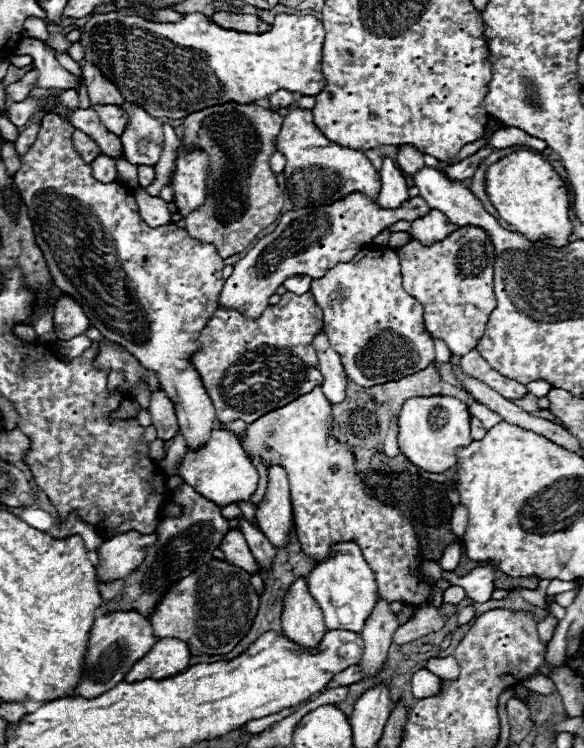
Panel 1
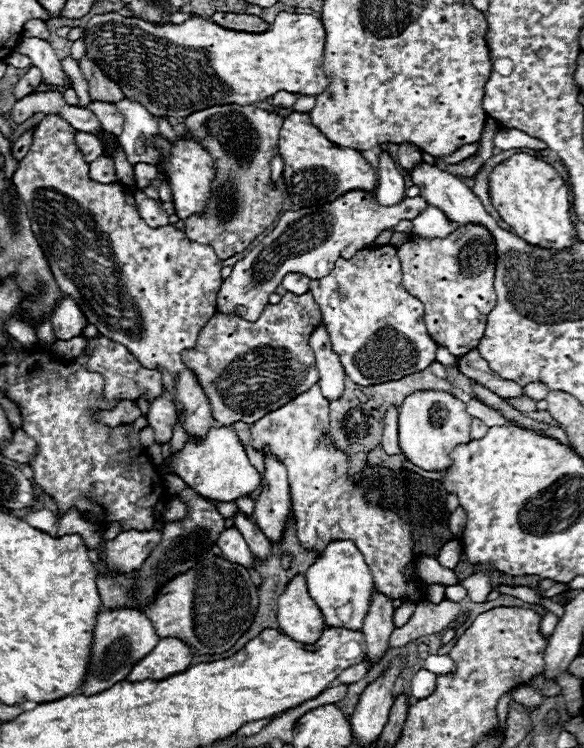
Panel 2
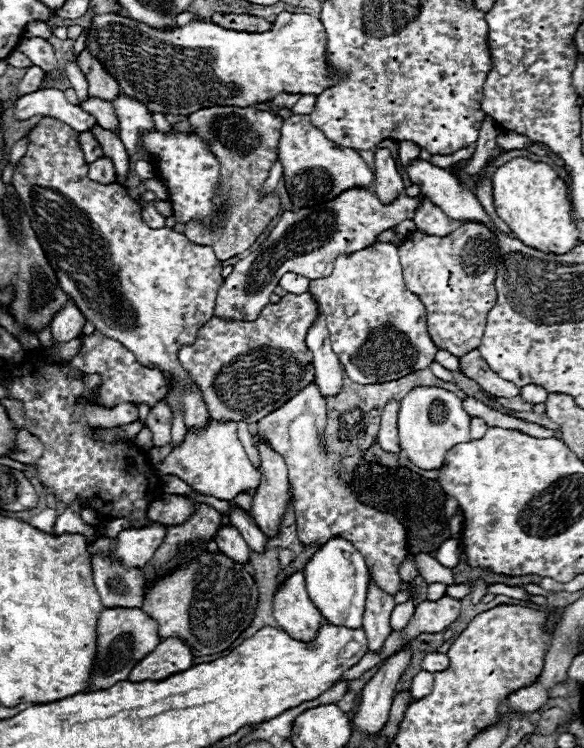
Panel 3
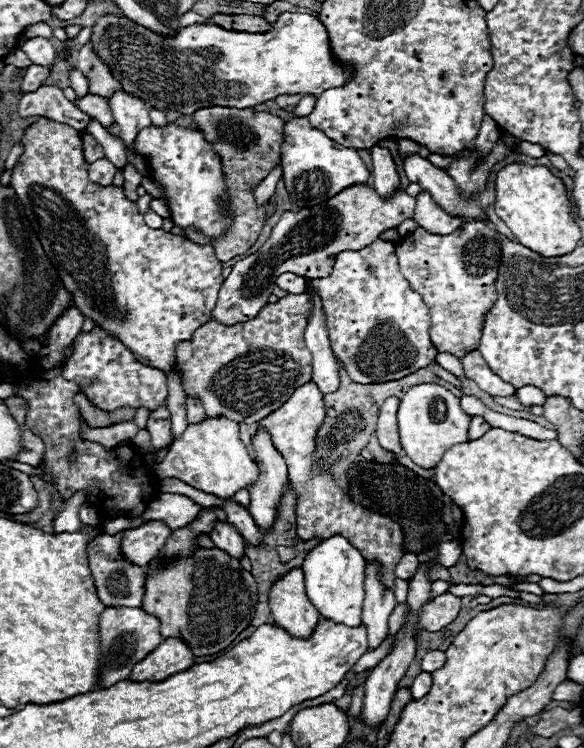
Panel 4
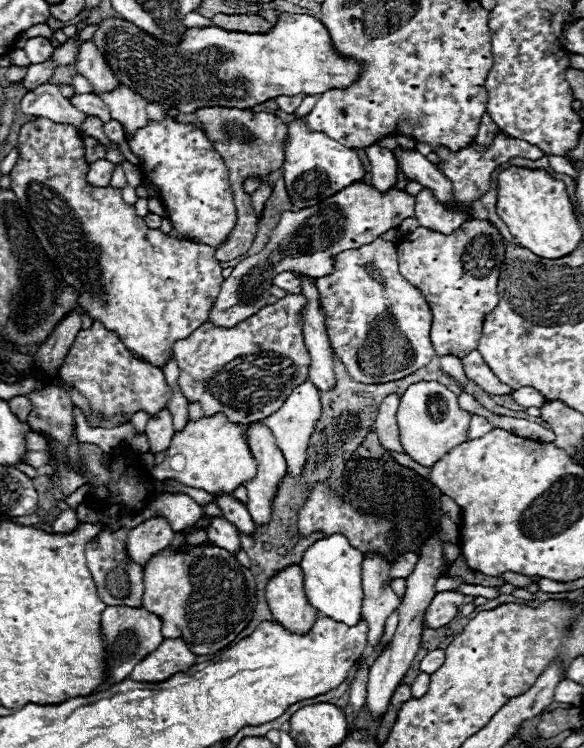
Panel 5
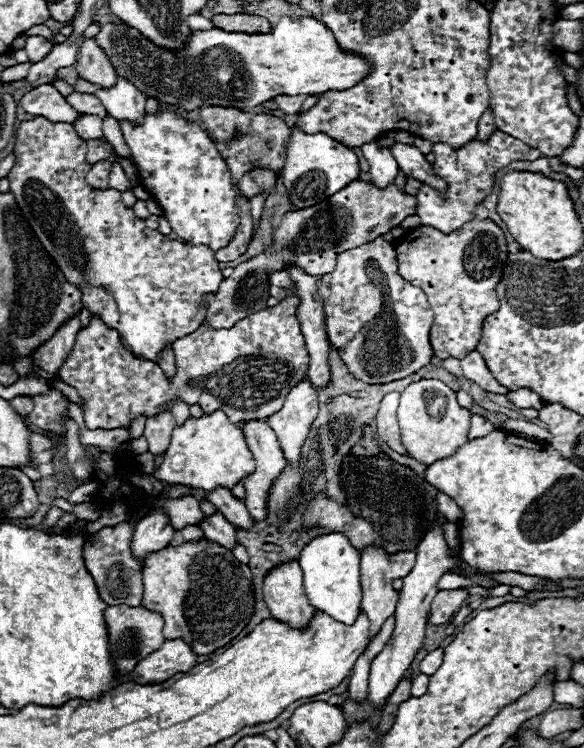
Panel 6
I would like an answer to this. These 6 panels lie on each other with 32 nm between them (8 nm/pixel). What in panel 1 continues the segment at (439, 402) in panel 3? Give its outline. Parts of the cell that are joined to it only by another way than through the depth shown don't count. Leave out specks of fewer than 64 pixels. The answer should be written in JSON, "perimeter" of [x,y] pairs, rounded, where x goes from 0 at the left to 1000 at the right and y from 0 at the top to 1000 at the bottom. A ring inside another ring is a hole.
{"perimeter":[[[705,529],[682,556],[682,596],[685,604],[716,626],[729,631],[764,631],[781,620],[777,602],[808,591],[805,551],[795,537],[774,529]]]}

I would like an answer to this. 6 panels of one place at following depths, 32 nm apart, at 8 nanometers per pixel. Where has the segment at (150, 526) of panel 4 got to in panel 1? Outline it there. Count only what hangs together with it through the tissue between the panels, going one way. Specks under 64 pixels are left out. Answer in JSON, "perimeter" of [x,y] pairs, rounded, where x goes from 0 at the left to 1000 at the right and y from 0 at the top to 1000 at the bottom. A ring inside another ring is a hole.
{"perimeter":[[[233,709],[202,714],[182,722],[168,733],[168,754],[164,773],[168,775],[199,775],[212,773],[226,762],[233,762],[250,746],[250,735],[267,727],[271,714],[240,714]]]}

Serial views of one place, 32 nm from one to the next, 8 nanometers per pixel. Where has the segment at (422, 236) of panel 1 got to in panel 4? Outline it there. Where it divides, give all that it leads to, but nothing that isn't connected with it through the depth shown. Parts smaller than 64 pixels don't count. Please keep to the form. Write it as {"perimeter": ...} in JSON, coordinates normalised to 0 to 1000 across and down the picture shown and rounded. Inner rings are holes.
{"perimeter":[[[719,257],[712,262],[709,294],[716,297],[716,302],[723,302],[723,305],[729,305],[733,310],[743,310],[743,313],[771,313],[795,299],[791,289],[771,289],[767,283],[760,283],[740,267],[740,262],[733,257]]]}

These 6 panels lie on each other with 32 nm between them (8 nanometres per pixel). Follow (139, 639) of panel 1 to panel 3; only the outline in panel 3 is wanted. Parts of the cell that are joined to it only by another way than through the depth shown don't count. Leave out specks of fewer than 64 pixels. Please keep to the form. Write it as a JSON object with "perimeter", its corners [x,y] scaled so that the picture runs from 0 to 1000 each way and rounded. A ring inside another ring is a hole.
{"perimeter":[[[178,813],[168,826],[168,880],[154,922],[178,922],[199,912],[219,909],[226,890],[257,874],[274,858],[271,832],[250,824],[240,813]]]}

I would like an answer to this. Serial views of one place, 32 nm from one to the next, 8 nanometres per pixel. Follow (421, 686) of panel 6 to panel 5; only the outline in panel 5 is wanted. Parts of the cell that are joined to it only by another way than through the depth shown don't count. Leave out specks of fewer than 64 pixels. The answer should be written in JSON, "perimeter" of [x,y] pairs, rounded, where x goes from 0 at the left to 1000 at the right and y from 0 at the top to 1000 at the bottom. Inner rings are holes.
{"perimeter":[[[716,901],[716,906],[705,912],[705,930],[709,933],[719,933],[733,925],[733,917],[736,917],[736,901]]]}

